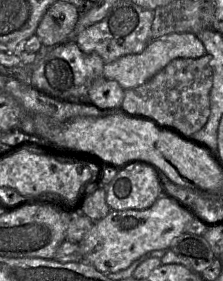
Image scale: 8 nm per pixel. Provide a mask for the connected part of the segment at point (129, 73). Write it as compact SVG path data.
M172 33L151 40L145 49L137 54L129 54L117 60L105 63L103 77L114 80L126 89L138 87L153 78L158 72L164 69L171 61L178 58L200 58L207 54L203 43L193 33Z

